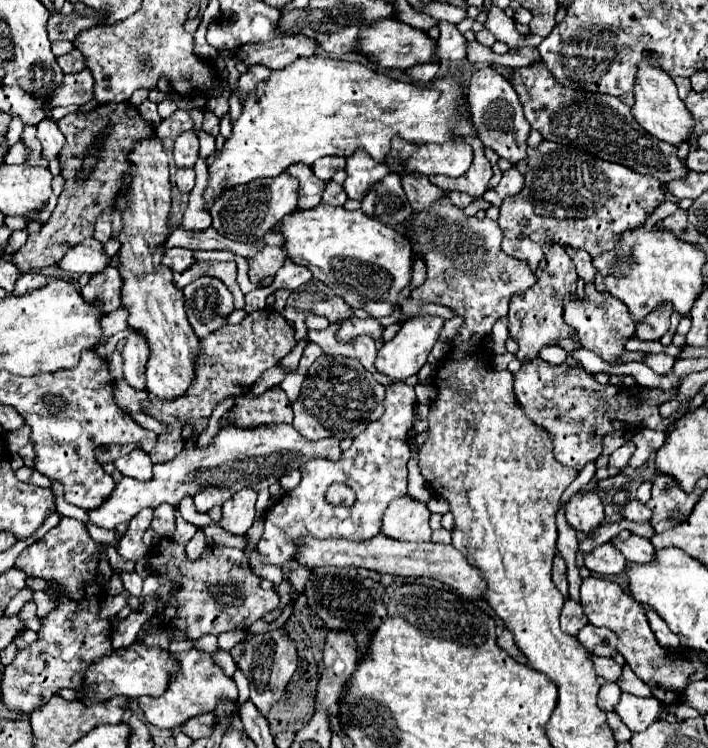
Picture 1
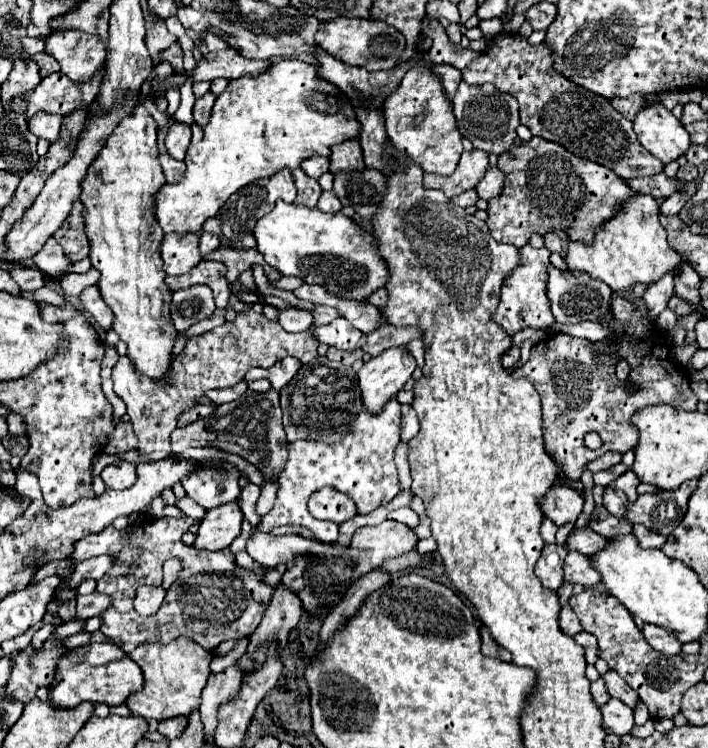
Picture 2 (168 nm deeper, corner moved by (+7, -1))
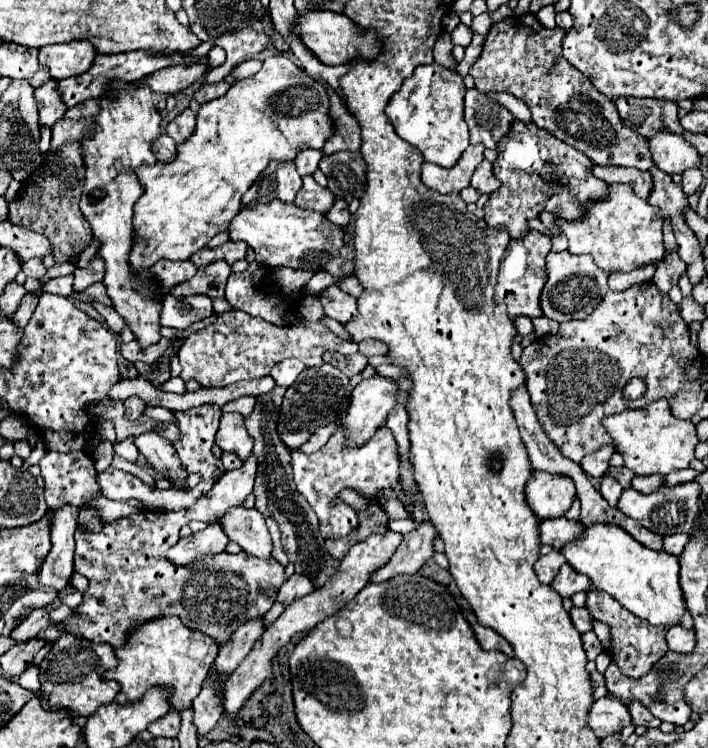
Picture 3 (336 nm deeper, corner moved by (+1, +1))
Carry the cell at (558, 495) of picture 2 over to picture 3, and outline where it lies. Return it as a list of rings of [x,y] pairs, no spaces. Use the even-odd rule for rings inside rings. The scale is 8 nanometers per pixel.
[[[534,471],[526,485],[526,501],[540,519],[564,517],[576,499],[576,489],[568,477]]]

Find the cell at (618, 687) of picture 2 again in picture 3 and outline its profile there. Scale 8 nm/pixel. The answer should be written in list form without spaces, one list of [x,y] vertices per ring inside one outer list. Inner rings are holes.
[[[632,701],[630,703],[630,715],[632,715],[632,723],[634,725],[644,725],[648,729],[660,725],[660,719],[652,717],[652,713],[640,701]]]

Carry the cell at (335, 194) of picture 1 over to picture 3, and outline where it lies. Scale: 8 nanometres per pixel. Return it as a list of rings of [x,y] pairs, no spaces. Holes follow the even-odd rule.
[[[334,201],[334,205],[332,205],[330,211],[326,213],[326,217],[328,217],[332,223],[336,223],[336,225],[346,227],[348,221],[350,221],[350,211],[348,211],[346,201]]]

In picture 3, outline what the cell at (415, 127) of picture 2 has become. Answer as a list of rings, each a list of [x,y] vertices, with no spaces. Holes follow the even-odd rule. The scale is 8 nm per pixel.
[[[438,63],[420,65],[416,67],[416,73],[402,83],[400,91],[390,97],[386,115],[396,133],[406,143],[420,149],[424,161],[450,169],[470,145],[468,125],[464,121],[464,93],[466,87],[456,71]]]

